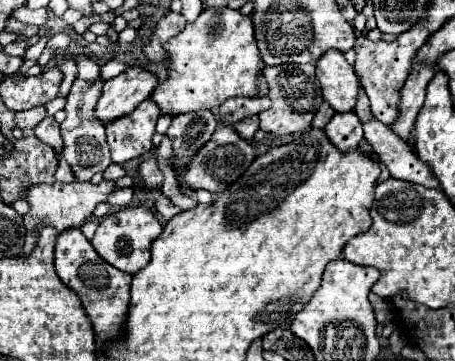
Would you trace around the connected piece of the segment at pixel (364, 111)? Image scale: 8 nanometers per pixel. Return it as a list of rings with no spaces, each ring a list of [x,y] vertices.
[[[358,78],[358,82],[359,82],[361,91],[358,95],[358,101],[355,107],[355,111],[362,123],[362,122],[366,122],[368,120],[374,119],[374,116],[369,107],[370,106],[369,99],[362,88],[362,84],[359,78]]]

